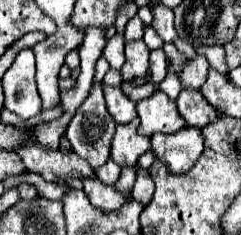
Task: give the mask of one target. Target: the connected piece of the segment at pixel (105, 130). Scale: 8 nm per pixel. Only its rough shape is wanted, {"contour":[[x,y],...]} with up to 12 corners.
{"contour":[[101,86],[67,126],[71,148],[103,166],[115,132]]}

